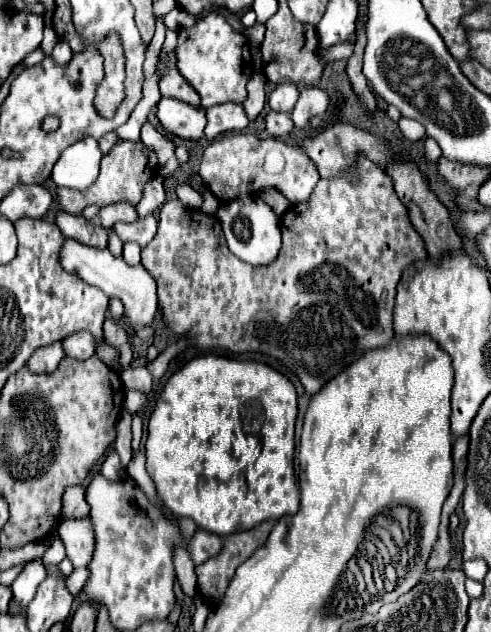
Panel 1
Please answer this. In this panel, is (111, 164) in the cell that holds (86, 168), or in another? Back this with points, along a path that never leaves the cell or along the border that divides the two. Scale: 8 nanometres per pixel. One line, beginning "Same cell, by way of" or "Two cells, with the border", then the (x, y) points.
Two cells, with the border (57, 187), (71, 188), (81, 191), (87, 190), (94, 183), (94, 180), (98, 178), (99, 165), (101, 164), (103, 155)

